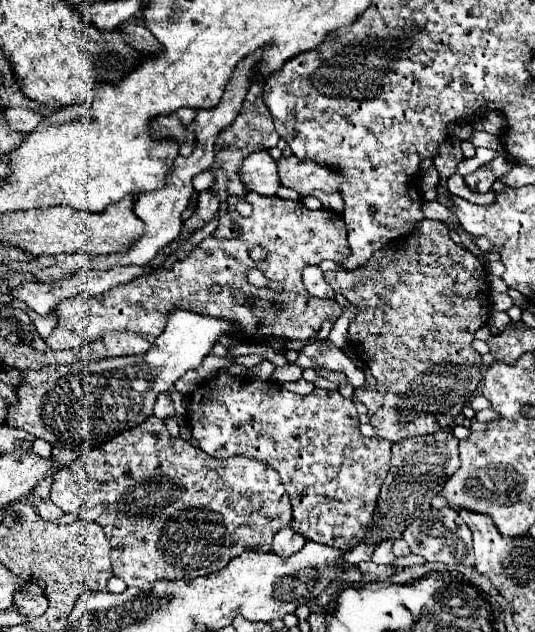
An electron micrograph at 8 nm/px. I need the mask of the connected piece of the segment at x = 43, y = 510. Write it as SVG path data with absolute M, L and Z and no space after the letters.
M34 489L30 493L30 497L36 505L38 514L44 520L54 520L61 517L64 514L63 511L56 505L47 504L42 499L40 499L40 497L36 495Z

